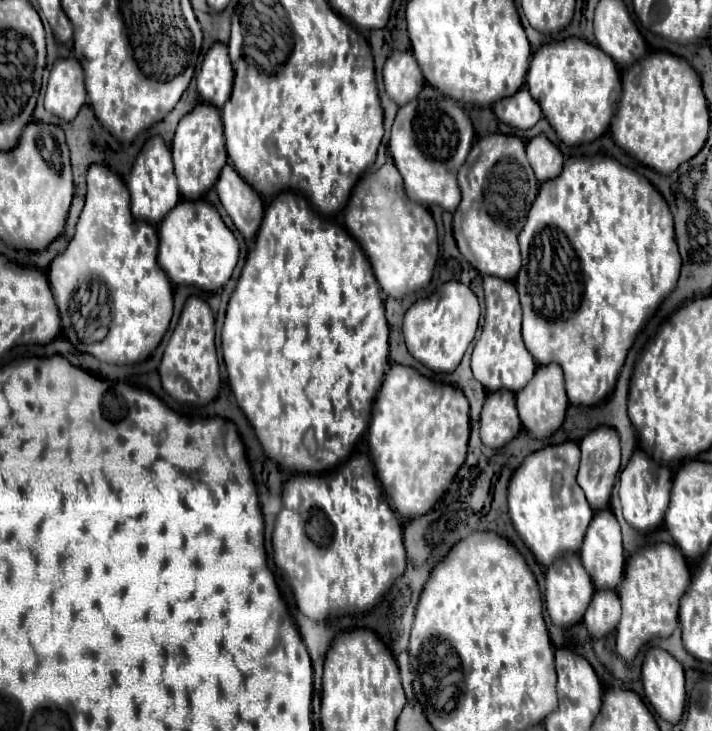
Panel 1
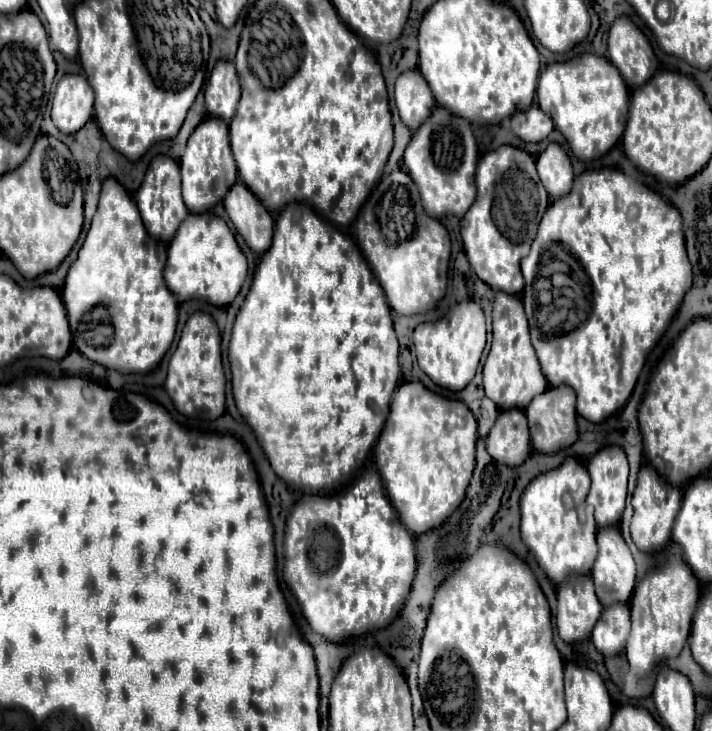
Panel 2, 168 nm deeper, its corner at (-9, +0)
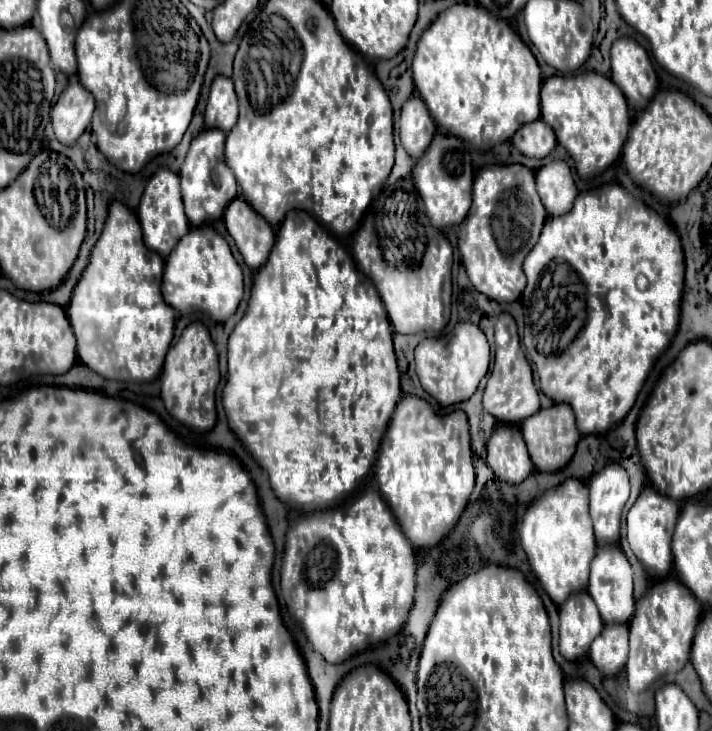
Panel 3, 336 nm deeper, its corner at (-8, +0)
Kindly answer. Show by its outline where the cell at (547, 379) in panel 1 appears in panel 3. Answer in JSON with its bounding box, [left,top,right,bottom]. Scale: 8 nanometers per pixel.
[521,402,581,472]

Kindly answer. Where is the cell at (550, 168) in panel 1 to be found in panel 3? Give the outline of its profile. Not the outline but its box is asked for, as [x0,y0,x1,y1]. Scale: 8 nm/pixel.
[535,160,577,216]

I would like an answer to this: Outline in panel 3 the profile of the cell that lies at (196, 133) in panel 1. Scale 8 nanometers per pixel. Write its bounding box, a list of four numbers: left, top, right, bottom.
[179,128,237,226]

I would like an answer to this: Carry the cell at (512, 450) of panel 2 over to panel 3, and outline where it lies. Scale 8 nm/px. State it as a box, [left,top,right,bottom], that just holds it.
[485,424,533,484]

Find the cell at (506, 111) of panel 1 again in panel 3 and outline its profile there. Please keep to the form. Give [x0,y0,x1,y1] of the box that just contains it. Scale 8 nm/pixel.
[511,118,557,158]

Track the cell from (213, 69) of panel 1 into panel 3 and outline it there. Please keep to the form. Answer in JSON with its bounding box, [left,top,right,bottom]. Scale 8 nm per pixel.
[205,76,239,132]

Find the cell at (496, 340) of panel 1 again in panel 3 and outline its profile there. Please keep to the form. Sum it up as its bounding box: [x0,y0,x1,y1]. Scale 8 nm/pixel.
[483,312,539,424]

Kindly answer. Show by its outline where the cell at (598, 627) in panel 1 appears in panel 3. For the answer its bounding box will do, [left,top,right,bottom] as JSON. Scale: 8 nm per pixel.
[591,624,629,674]

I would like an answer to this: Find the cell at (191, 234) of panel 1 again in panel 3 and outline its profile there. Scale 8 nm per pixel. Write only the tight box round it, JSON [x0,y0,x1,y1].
[161,226,243,322]

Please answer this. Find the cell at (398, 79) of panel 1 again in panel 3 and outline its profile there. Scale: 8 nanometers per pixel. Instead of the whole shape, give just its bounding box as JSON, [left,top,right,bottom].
[399,94,437,160]

